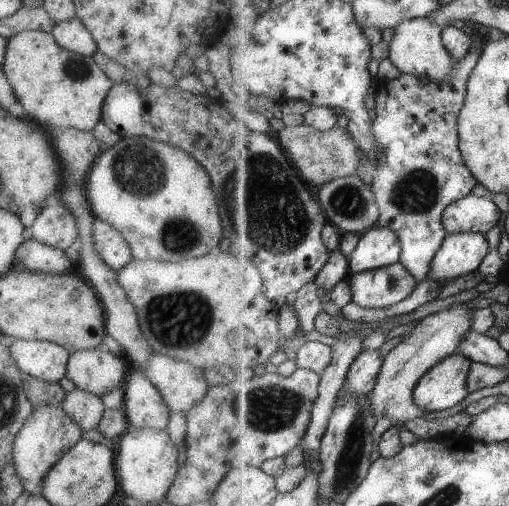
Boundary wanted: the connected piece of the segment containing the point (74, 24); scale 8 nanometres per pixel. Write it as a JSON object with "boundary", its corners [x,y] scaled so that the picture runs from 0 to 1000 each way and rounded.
{"boundary":[[[151,34],[106,47],[98,65],[120,95],[155,111],[179,113],[191,101],[183,73]]]}

